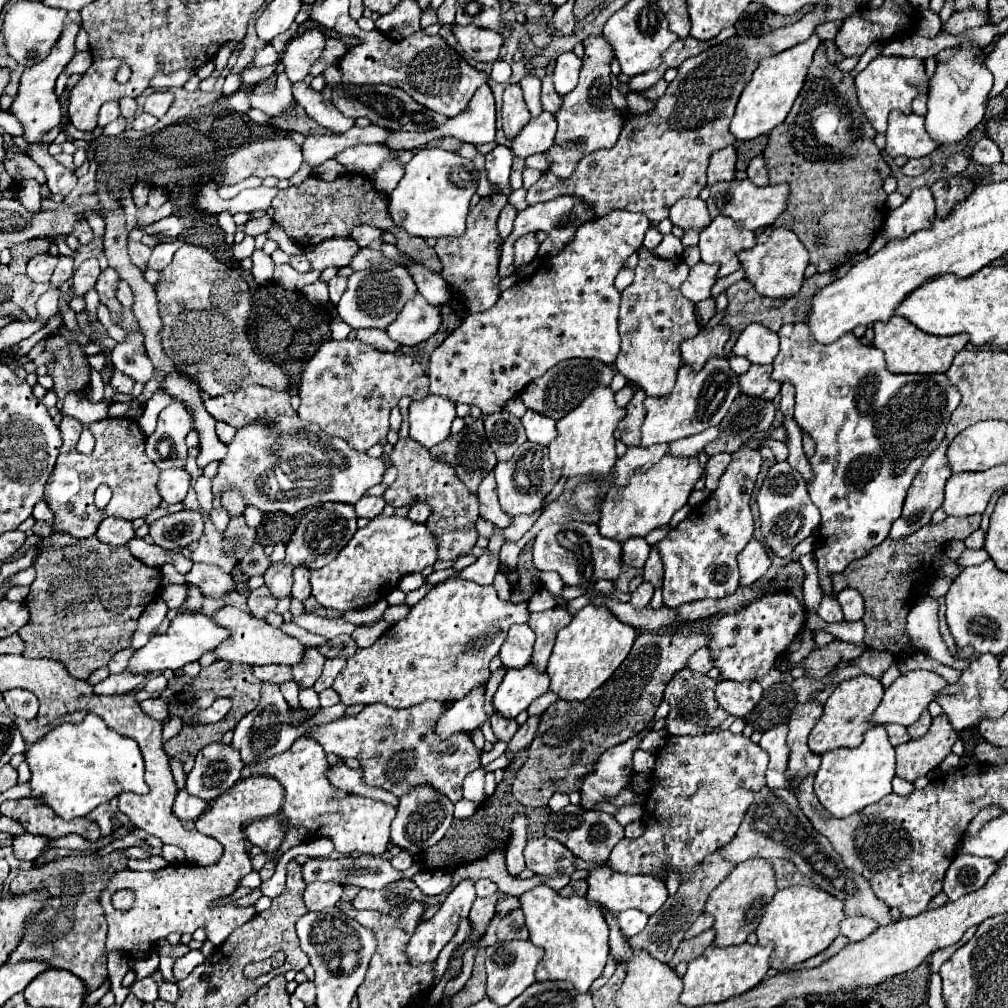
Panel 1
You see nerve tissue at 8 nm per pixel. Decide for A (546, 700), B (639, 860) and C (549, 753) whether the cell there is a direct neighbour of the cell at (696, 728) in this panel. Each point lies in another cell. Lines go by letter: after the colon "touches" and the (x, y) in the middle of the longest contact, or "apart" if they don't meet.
A: apart
B: touches (691, 735)
C: touches (669, 681)

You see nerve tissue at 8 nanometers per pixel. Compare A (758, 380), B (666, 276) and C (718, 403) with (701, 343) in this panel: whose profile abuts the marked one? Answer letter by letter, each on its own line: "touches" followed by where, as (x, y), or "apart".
A: apart
B: touches (683, 341)
C: touches (704, 364)

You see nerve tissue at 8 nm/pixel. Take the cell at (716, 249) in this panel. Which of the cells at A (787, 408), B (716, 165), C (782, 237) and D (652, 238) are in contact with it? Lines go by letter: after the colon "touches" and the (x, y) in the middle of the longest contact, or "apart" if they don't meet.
A: apart
B: apart
C: touches (745, 249)
D: apart

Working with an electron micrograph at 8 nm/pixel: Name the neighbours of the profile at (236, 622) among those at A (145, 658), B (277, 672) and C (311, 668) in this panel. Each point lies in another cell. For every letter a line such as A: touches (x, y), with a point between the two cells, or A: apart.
A: touches (225, 628)
B: touches (273, 664)
C: touches (302, 660)

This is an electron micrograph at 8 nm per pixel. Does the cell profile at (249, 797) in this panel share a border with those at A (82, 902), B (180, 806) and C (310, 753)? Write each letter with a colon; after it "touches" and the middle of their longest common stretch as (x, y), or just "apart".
A: touches (103, 907)
B: touches (203, 812)
C: touches (268, 816)

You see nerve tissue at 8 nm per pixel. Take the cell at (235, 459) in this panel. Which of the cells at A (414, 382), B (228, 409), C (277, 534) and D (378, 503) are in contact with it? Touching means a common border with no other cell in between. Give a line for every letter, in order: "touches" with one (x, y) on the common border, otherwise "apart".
A: touches (345, 442)
B: touches (245, 425)
C: touches (284, 512)
D: touches (359, 499)

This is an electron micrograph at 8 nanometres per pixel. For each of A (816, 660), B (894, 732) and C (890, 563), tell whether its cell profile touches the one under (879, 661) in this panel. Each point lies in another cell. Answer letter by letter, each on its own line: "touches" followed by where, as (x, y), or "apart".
A: touches (859, 655)
B: apart
C: touches (884, 650)

